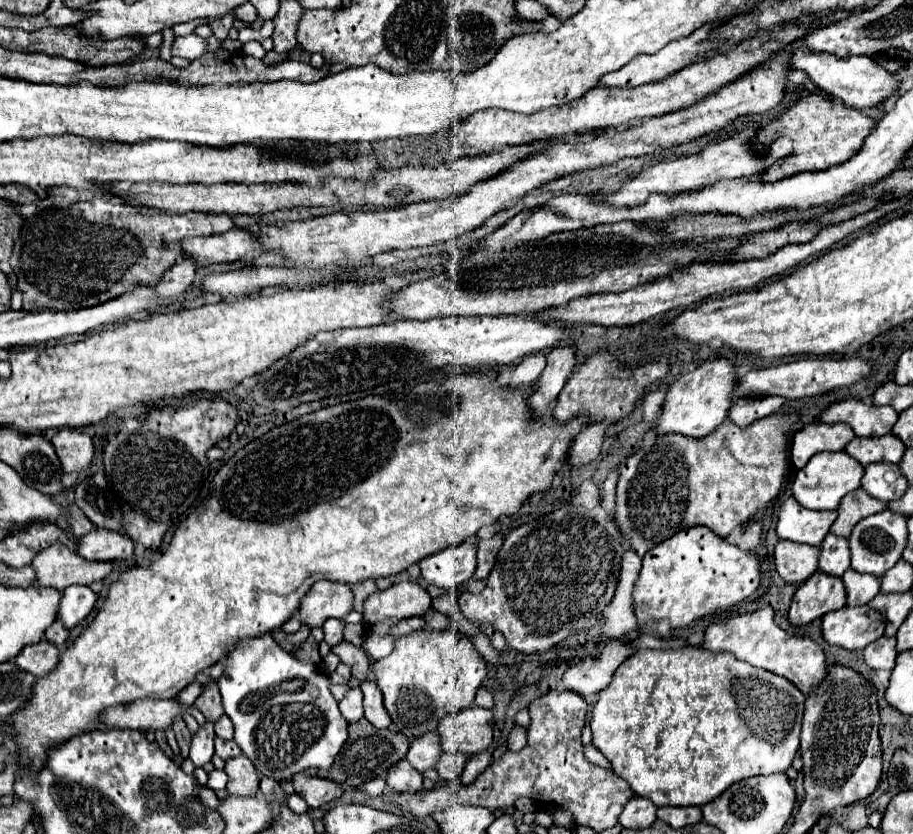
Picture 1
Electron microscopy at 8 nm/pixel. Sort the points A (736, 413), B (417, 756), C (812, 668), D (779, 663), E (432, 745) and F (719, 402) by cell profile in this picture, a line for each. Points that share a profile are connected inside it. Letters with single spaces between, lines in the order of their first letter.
A
B E
C D
F

